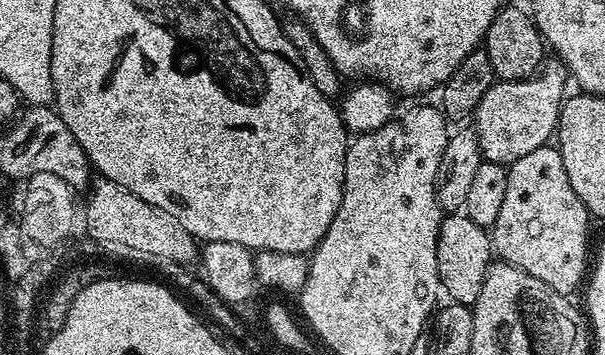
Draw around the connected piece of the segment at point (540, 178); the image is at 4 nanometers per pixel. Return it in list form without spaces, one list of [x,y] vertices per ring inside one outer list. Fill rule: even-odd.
[[[546,146],[539,150],[531,150],[531,154],[523,154],[514,164],[507,168],[507,191],[503,193],[503,207],[499,210],[499,218],[495,218],[491,229],[491,248],[497,252],[504,263],[515,266],[531,278],[539,278],[539,282],[547,282],[551,290],[573,294],[577,287],[582,287],[587,276],[585,255],[589,252],[589,211],[583,206],[579,194],[571,190],[571,181],[567,178],[567,170],[563,170],[561,151],[556,146]]]

